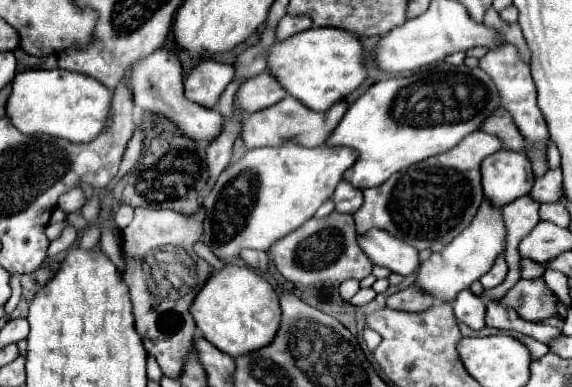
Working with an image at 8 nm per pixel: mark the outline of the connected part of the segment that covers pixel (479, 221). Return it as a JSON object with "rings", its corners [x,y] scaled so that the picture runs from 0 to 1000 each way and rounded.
{"rings":[[[846,517],[822,584],[804,610],[797,610],[787,630],[780,630],[773,651],[755,656],[748,672],[734,682],[727,734],[741,755],[752,755],[769,775],[790,780],[804,749],[818,744],[843,708],[850,708],[881,646],[885,646],[885,579],[881,579],[878,537]]]}

